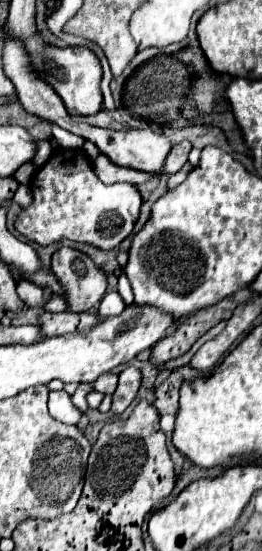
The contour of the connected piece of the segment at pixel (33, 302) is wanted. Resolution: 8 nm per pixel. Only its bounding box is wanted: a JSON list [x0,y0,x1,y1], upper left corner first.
[18,280,44,308]

